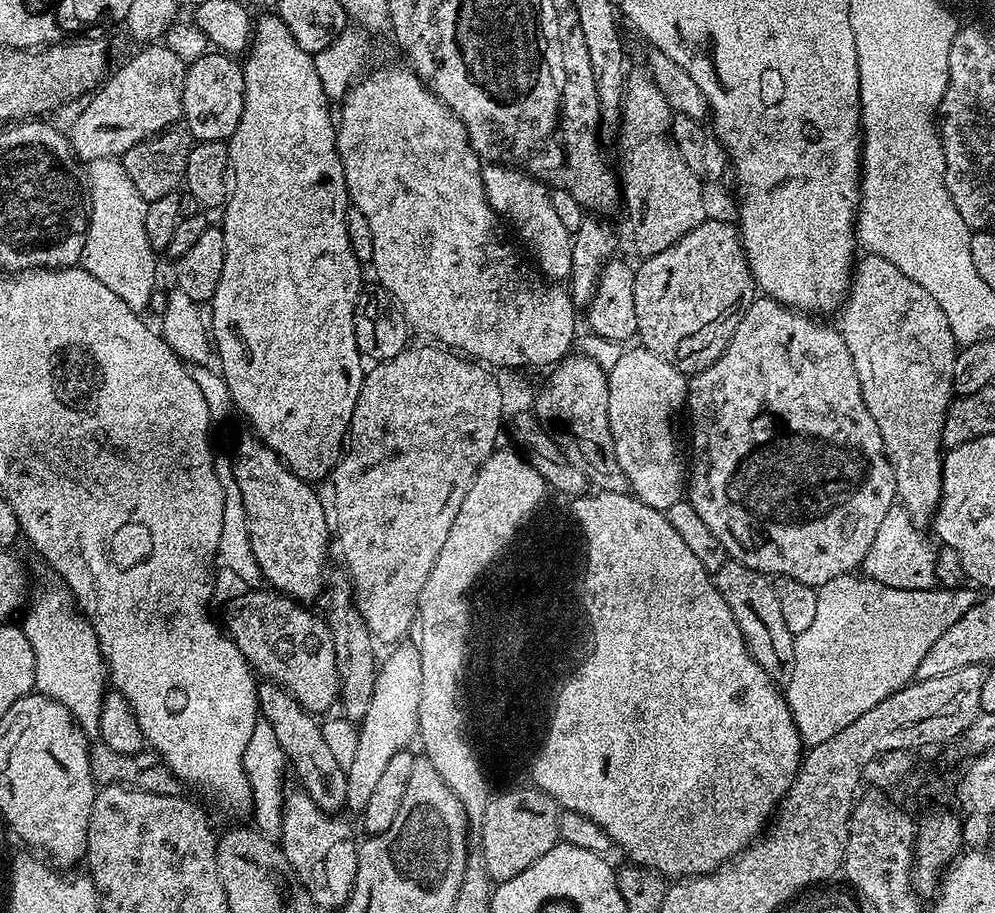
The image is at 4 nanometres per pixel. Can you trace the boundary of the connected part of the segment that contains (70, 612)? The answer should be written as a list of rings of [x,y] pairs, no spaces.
[[[55,583],[44,584],[37,592],[35,589],[23,613],[26,642],[30,642],[30,650],[34,650],[35,691],[54,702],[62,702],[62,706],[72,712],[85,736],[96,738],[100,735],[98,720],[102,718],[102,702],[106,695],[104,656],[100,653],[94,630],[77,611],[72,593],[63,583]]]

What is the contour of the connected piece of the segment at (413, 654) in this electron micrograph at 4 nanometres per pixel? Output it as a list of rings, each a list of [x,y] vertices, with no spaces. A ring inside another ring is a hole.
[[[397,643],[385,660],[383,657],[376,673],[370,710],[366,710],[366,718],[359,721],[358,754],[354,754],[354,762],[346,766],[346,808],[349,813],[363,813],[366,802],[370,802],[370,794],[374,794],[390,758],[405,751],[409,747],[408,743],[417,739],[418,702],[422,698],[422,662],[419,647],[415,643],[408,643]]]

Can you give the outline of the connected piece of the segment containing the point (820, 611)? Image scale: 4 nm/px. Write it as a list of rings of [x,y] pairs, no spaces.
[[[856,574],[820,585],[814,622],[795,636],[794,670],[786,685],[788,708],[801,741],[808,746],[826,742],[909,683],[926,650],[976,603],[977,593],[968,588],[898,590]]]

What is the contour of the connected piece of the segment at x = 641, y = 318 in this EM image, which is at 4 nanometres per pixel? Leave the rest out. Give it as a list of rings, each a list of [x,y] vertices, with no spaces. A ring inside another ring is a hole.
[[[709,218],[698,226],[694,226],[694,230],[690,230],[690,234],[678,238],[678,242],[674,242],[674,246],[666,246],[666,250],[662,250],[662,254],[645,256],[639,262],[641,264],[637,263],[634,268],[636,273],[634,278],[634,310],[638,313],[639,343],[652,351],[658,358],[664,359],[670,366],[676,367],[680,372],[695,374],[706,370],[726,350],[730,338],[734,338],[734,330],[738,330],[738,322],[742,322],[742,314],[746,314],[748,307],[758,298],[756,279],[752,277],[748,259],[744,253],[743,246],[740,244],[740,233],[737,225],[735,223],[727,224],[724,220]]]

